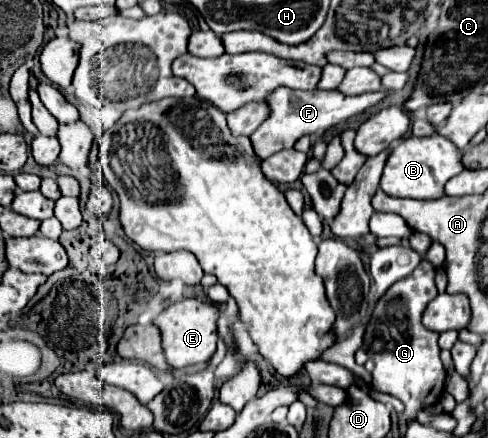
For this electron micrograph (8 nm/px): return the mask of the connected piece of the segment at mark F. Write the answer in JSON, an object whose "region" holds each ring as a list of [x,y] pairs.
{"region":[[[275,88],[267,96],[267,104],[271,108],[269,118],[251,134],[253,150],[255,154],[265,160],[271,154],[293,148],[293,144],[305,136],[305,134],[321,134],[329,130],[331,126],[339,126],[361,114],[363,110],[375,106],[381,102],[385,92],[371,92],[361,96],[341,96],[339,92],[327,92],[327,90],[291,90],[291,88]]]}

